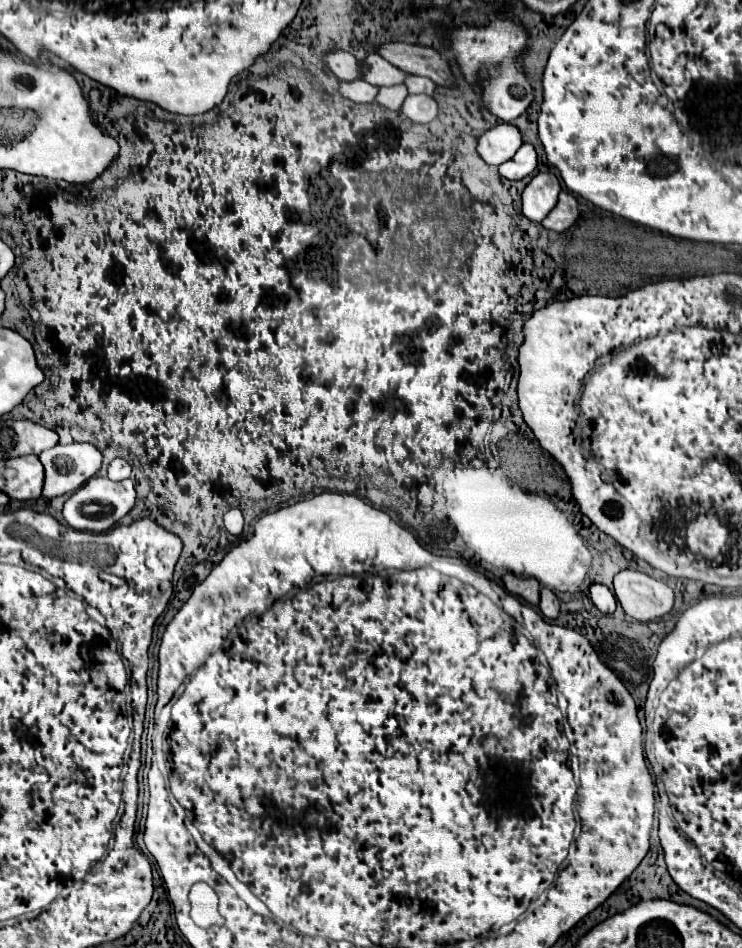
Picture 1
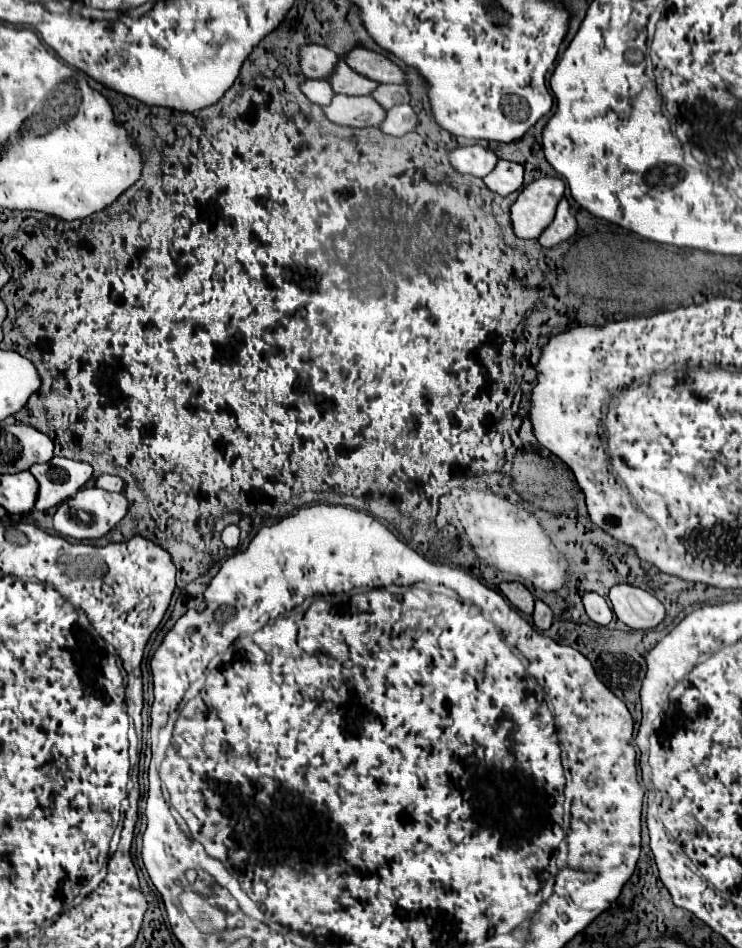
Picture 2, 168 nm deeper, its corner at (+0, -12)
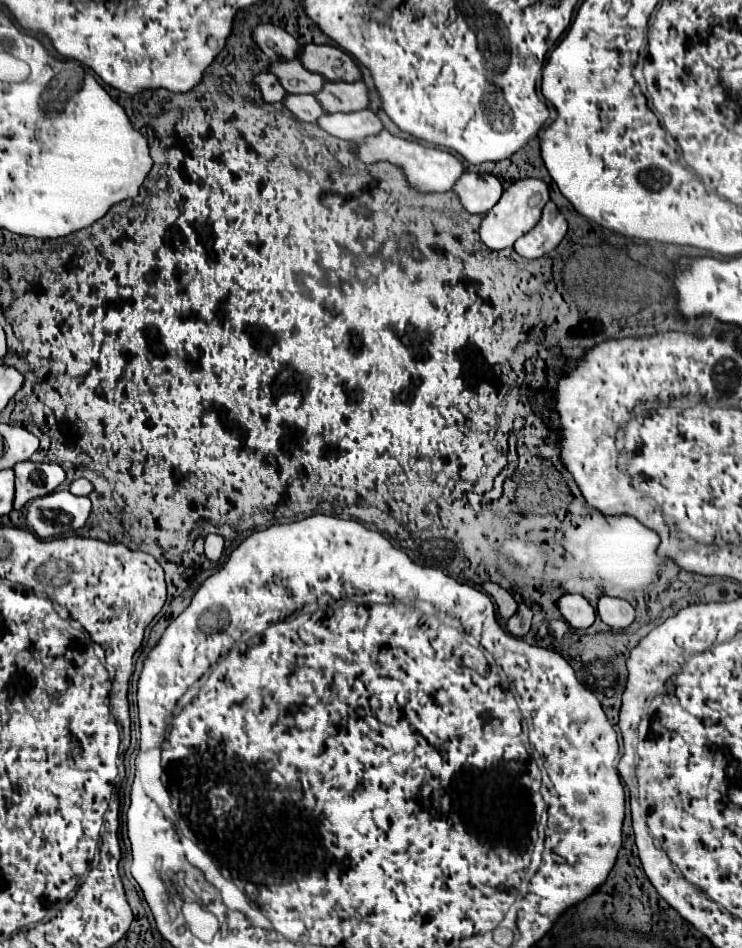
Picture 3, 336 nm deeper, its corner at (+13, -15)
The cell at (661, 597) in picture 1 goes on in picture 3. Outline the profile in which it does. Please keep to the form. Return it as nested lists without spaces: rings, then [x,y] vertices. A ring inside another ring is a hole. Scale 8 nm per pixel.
[[[602,595],[598,599],[598,615],[600,619],[610,625],[612,629],[626,629],[634,623],[636,619],[636,611],[634,607],[626,601],[626,599],[620,599],[620,597],[608,597],[608,595]]]

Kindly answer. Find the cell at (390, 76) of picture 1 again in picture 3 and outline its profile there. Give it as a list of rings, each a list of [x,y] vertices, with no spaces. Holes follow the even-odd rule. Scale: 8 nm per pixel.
[[[284,61],[284,63],[272,63],[270,73],[278,75],[282,87],[288,93],[312,93],[322,87],[326,79],[322,75],[314,75],[314,71],[306,71],[300,61]]]

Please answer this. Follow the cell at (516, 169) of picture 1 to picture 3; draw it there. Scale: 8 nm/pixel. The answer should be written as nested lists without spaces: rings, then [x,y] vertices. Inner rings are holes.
[[[464,173],[454,185],[468,213],[488,213],[502,195],[502,183],[492,173]]]

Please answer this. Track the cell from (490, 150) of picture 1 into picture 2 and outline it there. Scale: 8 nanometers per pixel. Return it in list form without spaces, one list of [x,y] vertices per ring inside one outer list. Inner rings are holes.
[[[479,144],[453,148],[449,150],[447,158],[459,174],[469,174],[469,176],[479,176],[479,178],[487,176],[487,172],[491,172],[491,168],[495,168],[497,164],[497,156],[491,150],[481,148]]]

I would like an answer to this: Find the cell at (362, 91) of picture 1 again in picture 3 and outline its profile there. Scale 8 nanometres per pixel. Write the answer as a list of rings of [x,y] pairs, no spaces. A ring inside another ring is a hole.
[[[260,73],[254,77],[254,81],[262,91],[262,99],[268,103],[284,101],[288,95],[288,91],[282,91],[282,83],[278,83],[278,79],[274,79],[274,75],[270,73]]]

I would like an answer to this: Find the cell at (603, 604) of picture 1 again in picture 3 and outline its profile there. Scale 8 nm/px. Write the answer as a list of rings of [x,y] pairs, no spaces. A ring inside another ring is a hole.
[[[568,593],[568,595],[560,597],[558,607],[560,607],[560,613],[564,615],[564,619],[576,629],[588,629],[596,619],[594,607],[582,595]]]

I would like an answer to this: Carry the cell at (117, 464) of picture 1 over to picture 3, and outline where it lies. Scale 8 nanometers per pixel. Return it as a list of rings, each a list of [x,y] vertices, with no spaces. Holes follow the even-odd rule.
[[[76,479],[70,485],[70,493],[74,493],[74,495],[90,495],[92,489],[94,489],[94,485],[88,479]]]

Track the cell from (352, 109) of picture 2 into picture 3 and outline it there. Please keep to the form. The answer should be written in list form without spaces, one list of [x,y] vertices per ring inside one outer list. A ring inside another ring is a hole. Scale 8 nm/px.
[[[288,95],[288,99],[284,99],[284,105],[300,121],[306,121],[306,123],[316,123],[316,119],[320,115],[324,115],[324,111],[318,107],[318,101],[314,99],[314,95]]]

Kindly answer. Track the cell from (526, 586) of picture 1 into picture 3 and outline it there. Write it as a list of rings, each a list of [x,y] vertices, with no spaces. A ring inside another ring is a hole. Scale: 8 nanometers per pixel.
[[[484,583],[482,585],[484,587],[484,591],[494,599],[494,603],[498,605],[498,611],[500,611],[500,615],[502,615],[502,619],[510,619],[514,613],[516,613],[516,609],[518,609],[518,605],[516,605],[516,601],[514,601],[514,597],[506,591],[506,589],[502,589],[500,585],[496,585],[496,583]]]

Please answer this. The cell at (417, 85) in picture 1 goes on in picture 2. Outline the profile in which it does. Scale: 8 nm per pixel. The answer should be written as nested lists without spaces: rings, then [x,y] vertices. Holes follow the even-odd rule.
[[[379,84],[373,92],[371,98],[381,106],[381,108],[391,108],[395,104],[405,104],[409,102],[409,94],[407,88],[397,86],[397,84]]]

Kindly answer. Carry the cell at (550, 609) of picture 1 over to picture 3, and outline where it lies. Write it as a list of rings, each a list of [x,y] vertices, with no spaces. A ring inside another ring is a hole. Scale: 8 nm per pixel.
[[[522,603],[518,607],[518,611],[510,617],[508,621],[508,631],[514,635],[514,637],[524,637],[528,631],[530,631],[530,625],[532,625],[532,611]]]

